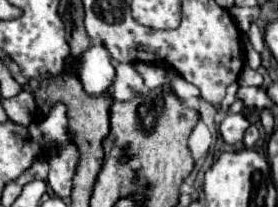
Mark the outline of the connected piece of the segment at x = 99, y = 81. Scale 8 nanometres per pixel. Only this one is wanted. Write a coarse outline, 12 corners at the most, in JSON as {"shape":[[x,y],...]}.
{"shape":[[93,44],[75,64],[87,94],[111,88],[109,52]]}

